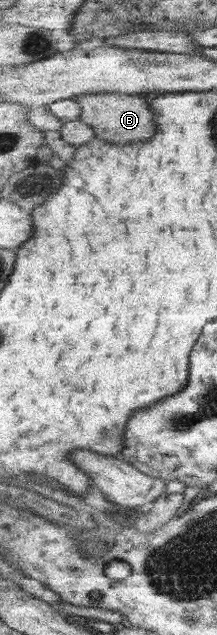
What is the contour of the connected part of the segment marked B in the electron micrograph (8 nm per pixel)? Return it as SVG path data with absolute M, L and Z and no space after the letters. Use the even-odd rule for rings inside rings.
M90 93L75 96L81 106L80 119L88 123L96 131L97 138L105 141L117 141L121 145L125 143L137 143L137 141L149 141L157 133L155 115L149 107L149 98L128 93Z

